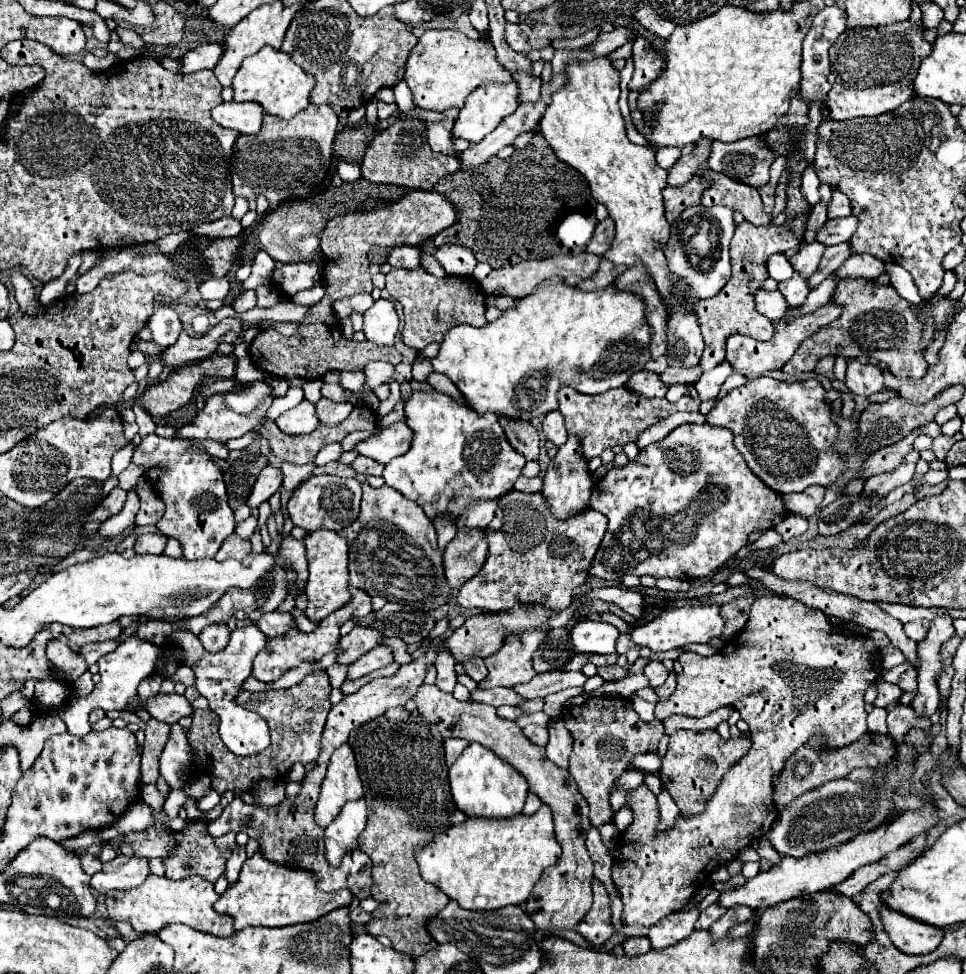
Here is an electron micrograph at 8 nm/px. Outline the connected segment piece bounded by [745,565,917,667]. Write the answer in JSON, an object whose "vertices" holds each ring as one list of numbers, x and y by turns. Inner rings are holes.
{"vertices":[[757,565,745,569,745,575,747,575,749,581,757,581,757,583,765,585,765,587,767,587,771,593,775,593,777,597,789,597,789,599,795,599,795,601,799,601,799,603,805,603,805,605,809,605,809,607,813,607,813,609,821,609,825,615,835,615,835,617,841,619,841,621,855,621,857,625,863,625,863,627,867,627,867,629,883,631,883,633,889,637,889,641,891,641,895,647,899,647,899,649,905,653,905,657,907,657,909,661,913,661,915,667,917,667,917,647,915,647,915,641,905,635,901,621,895,619,895,617,891,617,891,615,889,615,887,611,883,611,877,603,869,603,869,601,861,601,861,599,851,597,851,595,843,595,843,593,837,593,837,591,821,589,821,587,817,587,817,585,813,585,813,583,809,581,789,581,789,579,781,579,781,577,777,577,775,573,761,571,761,567,757,567]]}

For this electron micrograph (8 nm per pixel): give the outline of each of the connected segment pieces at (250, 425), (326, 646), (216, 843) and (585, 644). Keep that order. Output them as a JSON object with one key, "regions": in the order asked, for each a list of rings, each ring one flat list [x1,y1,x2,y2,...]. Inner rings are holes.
{"regions":[[[215,393,209,397,205,409,201,409,189,425,177,429,175,437,177,439,199,439,199,441,213,439,219,443,237,439,245,435,247,431,255,429,255,425,259,425,265,411,271,406,267,400,264,403,265,405,253,409,247,415,239,415,227,405,222,393]],[[349,587,349,591,351,591,351,595,353,595,351,603,345,605,345,607,341,607,341,611,335,611,333,615,329,615,329,619,323,619,323,621,317,625,315,631,303,633,303,631,299,631,299,629,291,629,291,631,287,631,287,635,283,635,283,637,267,639,265,649,261,649,261,651,255,655,255,659,253,659,251,675,253,675,255,679,259,679,259,681,271,683,271,681,277,681,277,679,279,679,283,673,287,673,289,669,297,667,299,663,317,661,317,659,321,659,325,653,335,651,335,645,337,645,337,641,339,641,339,637,341,637,341,635,339,635,339,627,341,627,345,621,349,621,349,619,365,617,365,615,369,615,369,613,373,611,373,607,371,607,371,597,369,597,365,591,361,591,361,589,357,589,357,587]],[[189,821,187,831,181,831,175,835,177,835,177,851,173,851,173,855,167,861,163,861,169,879,179,881,179,879,185,879,191,875,199,875,207,881,217,881,223,875,225,863,235,847,235,833,227,833,223,839,215,839,207,833,205,821],[229,839,231,839,231,843,229,843]],[[591,619,577,621,569,629,571,651,573,653,599,653,599,655,613,653,617,635,619,631,609,623,591,621]]]}

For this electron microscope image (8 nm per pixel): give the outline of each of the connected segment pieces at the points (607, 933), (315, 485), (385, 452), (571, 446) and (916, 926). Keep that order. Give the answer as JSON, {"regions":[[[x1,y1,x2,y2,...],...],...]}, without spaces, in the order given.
{"regions":[[[593,879,593,905,575,927,575,931,593,945,603,945,613,933,613,925,609,921,609,895,597,879]],[[317,475,295,489,295,493,291,495,291,499,287,503,287,513,297,527,303,527,309,533,317,531,317,529,341,531,357,519,359,503,361,503,361,483,357,479,341,479,335,475]],[[403,421,393,423,385,429,381,429,379,433,371,435,369,439,359,441,353,451,357,451,359,455,371,457,373,461,387,465,393,457,403,455,409,449,409,443,413,441,413,431,409,431,405,427]],[[567,439,567,443,563,447,559,447,555,459,551,461,551,465,545,471,541,495,545,497,551,515,555,519,563,521,577,513,583,513,589,507,591,491,593,491,593,477,587,471,585,459,581,459,581,443,577,443,577,439]],[[881,907,879,911,893,945,907,955,931,953,943,939,943,931,937,931,937,927,925,927,925,923,905,919,905,915,893,915,889,907]]]}

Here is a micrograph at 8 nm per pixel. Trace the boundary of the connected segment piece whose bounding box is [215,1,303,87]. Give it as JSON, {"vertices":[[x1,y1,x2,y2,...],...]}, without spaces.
{"vertices":[[277,1,277,3,261,5,257,11,249,13,245,19,241,19,241,23,237,23,237,27,233,27,233,29,229,31,229,35,225,37,225,41,223,41,223,55,221,55,221,59,219,59,217,65,215,65,215,77,219,79,219,83,221,83,223,87,231,85,231,79,233,79,233,75,237,73,243,57,257,53,257,51,259,51,261,47,265,47,265,45,269,45,269,47,273,47,273,49,279,49,281,43,283,43,285,31,287,31,287,27,289,27,291,19,293,19,293,15,295,15,301,7,303,7,303,3,297,3,297,5,293,5,293,7,283,7,283,3]]}

